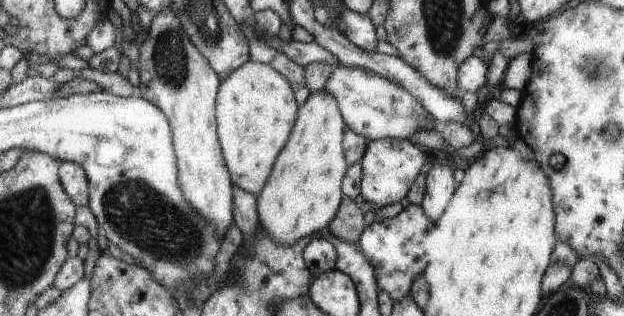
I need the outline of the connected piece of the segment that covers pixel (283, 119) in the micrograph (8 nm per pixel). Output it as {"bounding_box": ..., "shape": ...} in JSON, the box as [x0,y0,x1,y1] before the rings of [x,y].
{"bounding_box":[215,60,297,196],"shape":[[[247,60],[221,80],[215,99],[216,136],[220,137],[221,153],[224,153],[233,186],[255,196],[259,193],[271,175],[276,155],[291,135],[297,112],[291,85],[270,64]]]}

